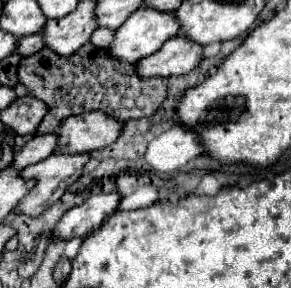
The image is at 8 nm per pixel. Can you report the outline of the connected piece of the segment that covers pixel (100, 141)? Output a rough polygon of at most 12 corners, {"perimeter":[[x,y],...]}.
{"perimeter":[[104,112],[68,116],[54,154],[86,154],[120,136]]}

